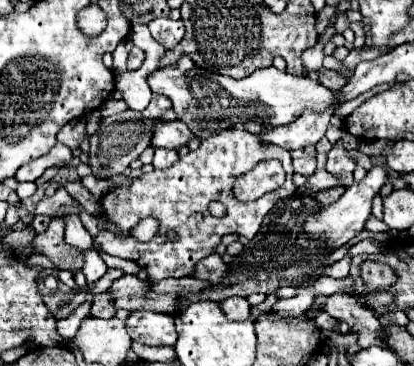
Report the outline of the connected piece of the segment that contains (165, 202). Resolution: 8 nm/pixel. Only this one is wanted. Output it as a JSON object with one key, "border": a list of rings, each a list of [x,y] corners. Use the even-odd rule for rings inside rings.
{"border":[[[226,129],[210,139],[202,141],[196,151],[190,151],[186,157],[180,157],[172,167],[164,171],[150,171],[142,173],[140,177],[130,179],[128,185],[114,187],[102,197],[102,217],[108,223],[114,223],[120,233],[114,233],[110,229],[100,229],[98,235],[92,239],[92,249],[104,251],[108,255],[116,255],[122,259],[130,259],[138,263],[140,267],[148,269],[150,281],[160,281],[166,277],[186,277],[192,273],[194,265],[214,253],[214,247],[220,243],[220,237],[226,233],[240,233],[248,239],[252,239],[266,213],[274,207],[276,201],[282,197],[290,197],[296,191],[296,185],[292,183],[292,157],[288,149],[278,149],[278,145],[262,145],[262,135],[248,133],[246,129]],[[268,157],[280,159],[286,171],[286,183],[260,197],[252,203],[240,203],[232,197],[232,177],[242,175],[250,171],[258,161],[264,161]],[[220,201],[226,205],[228,213],[222,219],[216,219],[208,213],[208,203]],[[196,213],[204,215],[204,221],[198,223],[194,219]],[[152,215],[158,221],[162,221],[162,231],[148,241],[138,243],[134,237],[128,235],[128,231],[138,223],[138,219]],[[174,233],[174,239],[168,239],[168,235]]]}

